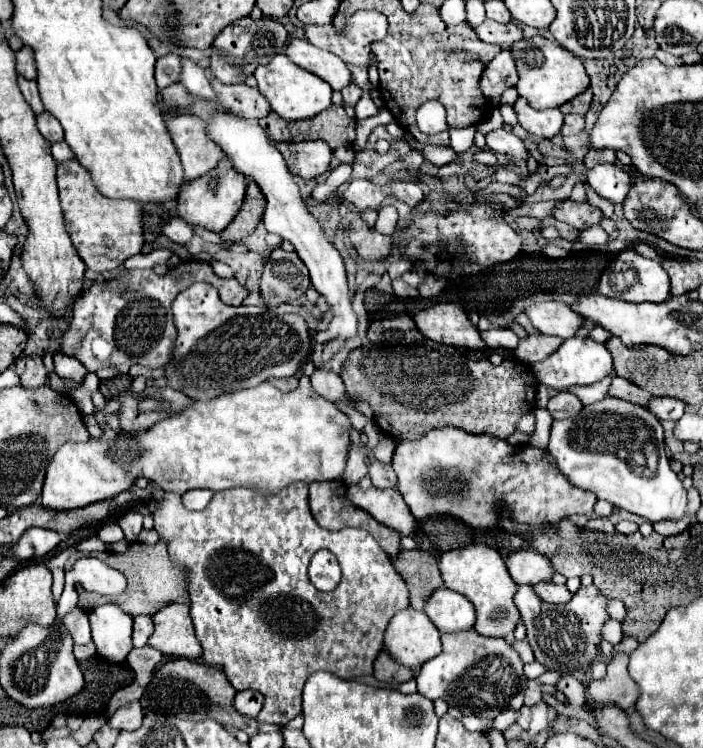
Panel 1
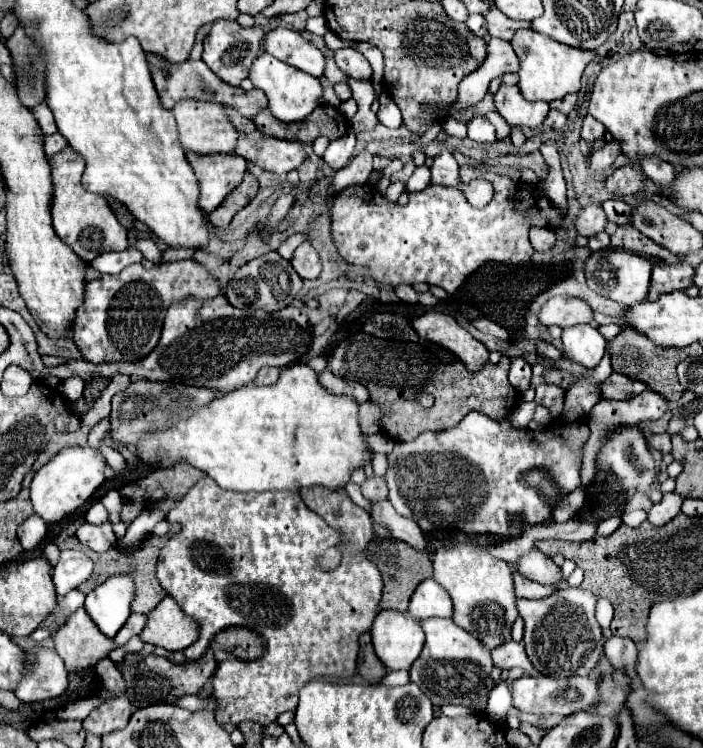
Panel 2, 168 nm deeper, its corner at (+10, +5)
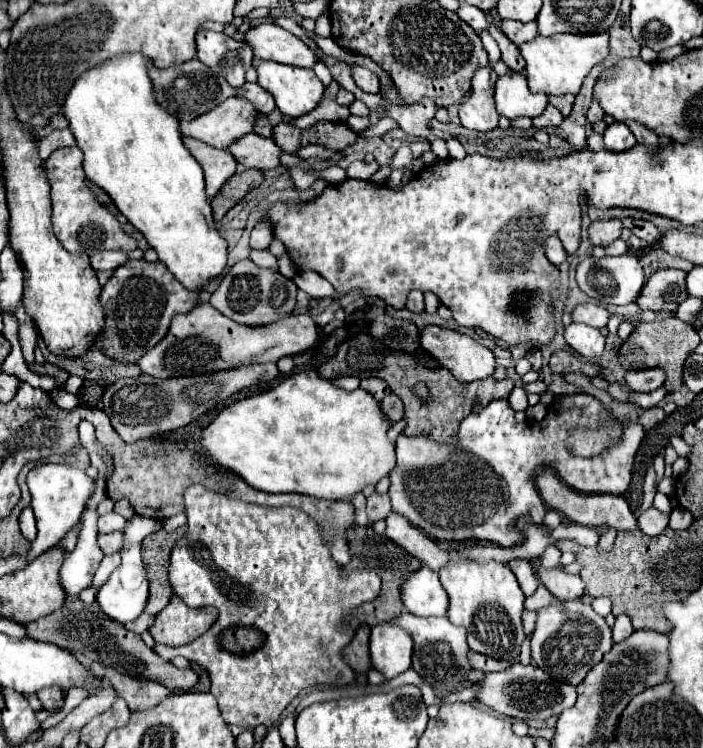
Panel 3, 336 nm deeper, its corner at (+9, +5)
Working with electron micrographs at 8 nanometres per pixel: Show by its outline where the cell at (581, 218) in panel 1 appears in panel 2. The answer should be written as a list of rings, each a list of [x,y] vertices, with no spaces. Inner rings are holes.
[[[595,203],[581,207],[581,211],[575,217],[575,229],[583,237],[591,237],[591,235],[603,231],[605,225],[607,225],[607,217],[605,217],[601,205],[595,205]]]

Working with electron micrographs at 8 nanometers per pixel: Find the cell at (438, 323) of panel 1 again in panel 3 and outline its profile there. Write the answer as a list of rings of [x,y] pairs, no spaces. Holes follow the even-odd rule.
[[[426,327],[422,331],[422,347],[424,351],[428,351],[442,367],[446,367],[458,381],[462,383],[472,383],[472,381],[480,381],[486,379],[494,373],[496,369],[496,361],[494,361],[494,353],[490,349],[486,349],[484,345],[476,343],[472,337],[456,333],[452,329],[440,329],[440,327]]]

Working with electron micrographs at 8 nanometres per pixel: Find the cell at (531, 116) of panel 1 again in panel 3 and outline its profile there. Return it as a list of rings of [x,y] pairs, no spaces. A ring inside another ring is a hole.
[[[508,71],[496,79],[496,107],[498,113],[516,119],[516,117],[538,117],[548,105],[546,93],[532,93],[528,81],[522,73]]]

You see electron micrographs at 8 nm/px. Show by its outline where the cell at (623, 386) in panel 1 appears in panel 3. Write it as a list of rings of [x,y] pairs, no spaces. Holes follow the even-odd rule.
[[[640,369],[626,373],[626,385],[636,393],[650,393],[658,389],[666,381],[666,373],[662,369]]]

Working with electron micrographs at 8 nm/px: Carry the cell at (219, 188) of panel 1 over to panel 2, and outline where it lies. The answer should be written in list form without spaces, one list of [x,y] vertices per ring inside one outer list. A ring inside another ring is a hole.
[[[187,153],[187,161],[193,167],[199,181],[199,209],[205,213],[215,211],[221,201],[243,181],[247,161],[235,153],[197,157]]]

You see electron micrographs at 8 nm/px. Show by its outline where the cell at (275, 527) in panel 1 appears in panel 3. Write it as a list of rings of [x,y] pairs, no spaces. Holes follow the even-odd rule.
[[[190,485],[190,489],[186,489],[186,493],[184,493],[184,503],[186,503],[186,515],[188,515],[188,531],[186,531],[186,535],[172,549],[170,569],[168,569],[170,583],[172,583],[174,593],[188,607],[208,607],[208,605],[212,605],[212,607],[218,609],[218,619],[196,641],[192,641],[188,645],[182,645],[182,647],[169,647],[157,643],[154,646],[154,651],[158,655],[162,655],[166,661],[172,661],[176,655],[182,655],[182,657],[186,657],[192,663],[204,665],[208,669],[210,681],[212,681],[212,689],[210,691],[212,691],[212,695],[216,697],[216,701],[220,705],[220,711],[222,711],[224,721],[228,725],[236,725],[236,727],[244,727],[244,729],[254,729],[258,725],[264,725],[264,727],[276,725],[278,719],[280,719],[280,715],[282,715],[282,711],[306,687],[314,687],[314,685],[348,685],[348,683],[352,683],[354,681],[354,671],[342,659],[342,649],[344,649],[344,645],[348,645],[348,641],[352,639],[354,633],[348,631],[342,625],[342,621],[350,613],[350,609],[354,609],[354,607],[358,607],[358,605],[362,605],[366,601],[372,601],[378,595],[378,591],[380,591],[380,577],[376,573],[370,573],[370,571],[354,571],[354,573],[346,575],[342,571],[342,567],[334,565],[334,559],[330,557],[330,549],[328,549],[326,541],[322,541],[322,535],[320,535],[318,525],[314,525],[314,521],[310,521],[310,517],[306,517],[306,513],[302,513],[300,509],[294,509],[294,507],[262,507],[262,505],[250,505],[250,503],[244,503],[244,501],[238,501],[238,499],[230,499],[226,495],[218,495],[218,493],[214,493],[214,491],[210,491],[210,489],[202,487],[202,485]],[[234,627],[252,627],[252,629],[260,631],[262,637],[264,637],[262,647],[254,649],[248,655],[237,655],[220,647],[220,637],[222,637],[224,631],[234,629]]]

